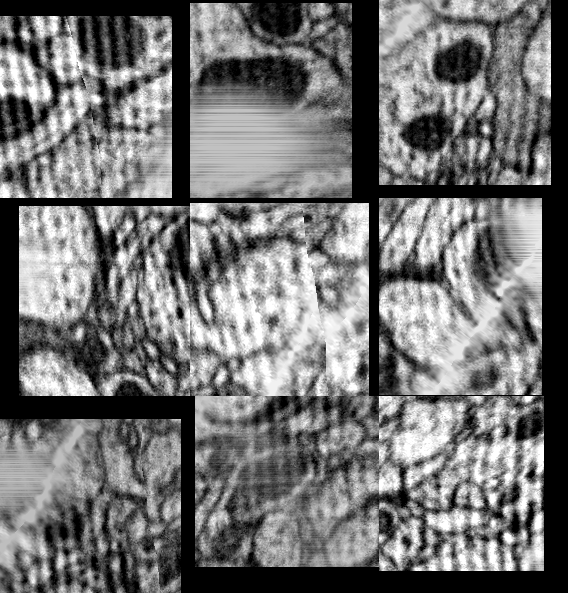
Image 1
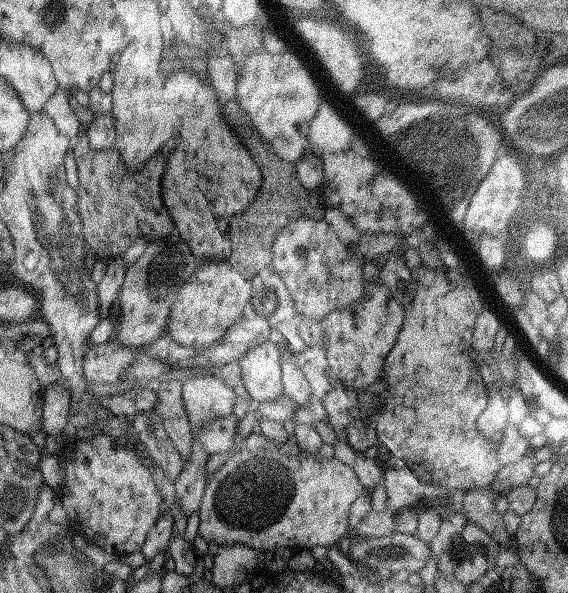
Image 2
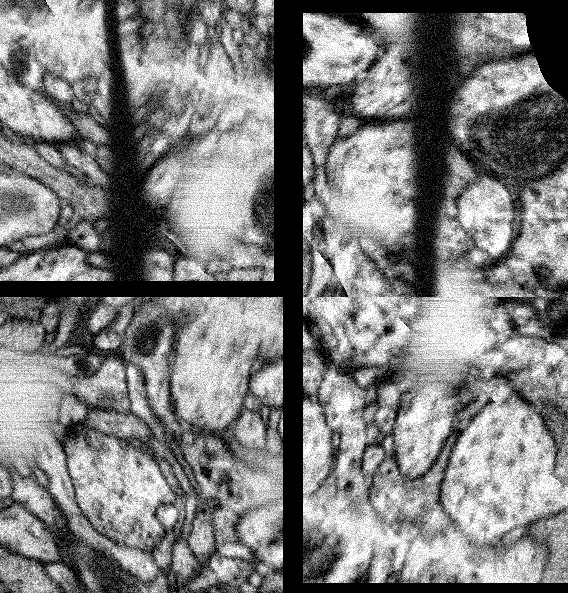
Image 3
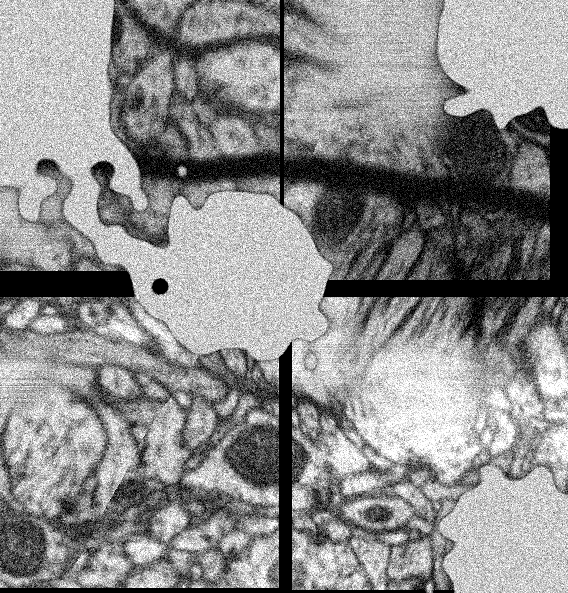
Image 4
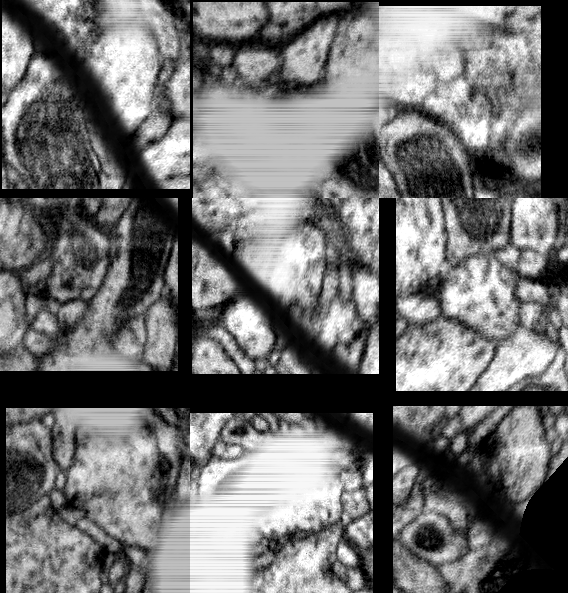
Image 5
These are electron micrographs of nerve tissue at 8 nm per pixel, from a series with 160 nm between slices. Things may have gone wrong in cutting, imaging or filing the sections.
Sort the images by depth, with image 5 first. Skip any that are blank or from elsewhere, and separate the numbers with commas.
5, 2, 4, 3, 1

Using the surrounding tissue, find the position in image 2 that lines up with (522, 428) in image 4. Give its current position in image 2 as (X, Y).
(530, 448)

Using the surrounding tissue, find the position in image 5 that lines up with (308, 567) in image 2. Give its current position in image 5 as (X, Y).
(309, 553)

